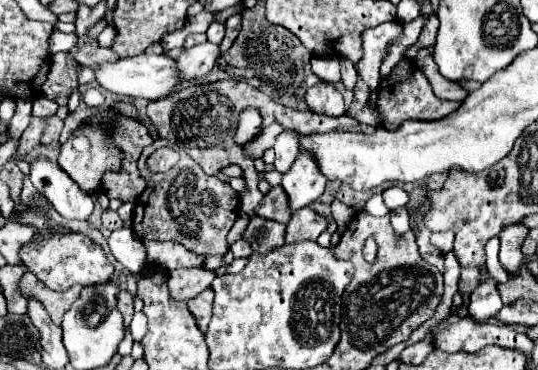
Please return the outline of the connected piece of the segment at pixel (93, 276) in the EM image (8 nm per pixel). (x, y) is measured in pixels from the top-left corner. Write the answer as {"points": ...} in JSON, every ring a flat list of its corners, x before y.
{"points":[[29,208,19,218,21,224,35,228,35,236,41,236,41,246,35,246,33,242,29,242,19,252,21,262,29,268,29,272,33,272,51,290,67,290,73,284,89,286,89,284,103,284,103,282,111,280,113,264,109,262,109,258,105,256,105,252,101,250,99,244,95,244,91,238,87,238,83,234,53,232,47,226,47,220,49,220,49,216,43,208]]}

